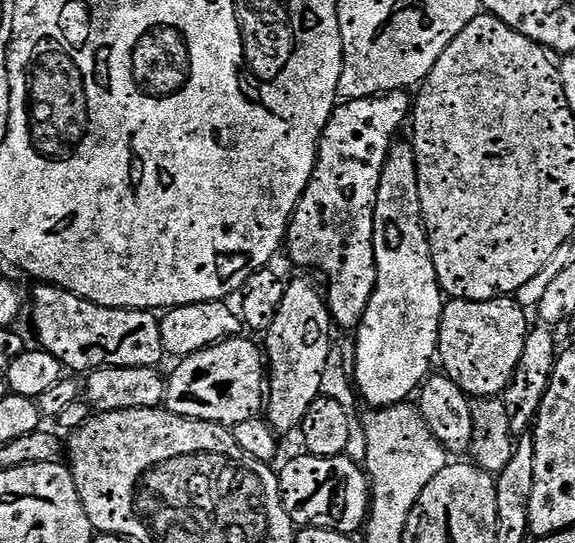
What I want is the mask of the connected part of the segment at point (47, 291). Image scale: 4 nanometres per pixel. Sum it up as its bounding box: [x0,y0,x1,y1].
[34,284,164,372]

